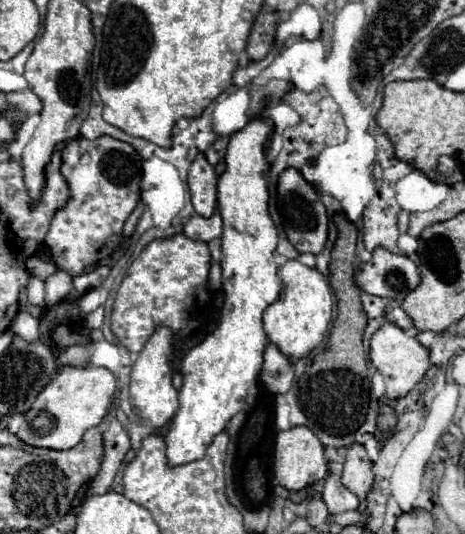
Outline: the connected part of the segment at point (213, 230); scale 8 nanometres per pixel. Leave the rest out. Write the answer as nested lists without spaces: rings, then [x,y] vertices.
[[[218,211],[210,219],[204,219],[200,215],[192,215],[184,223],[184,235],[194,241],[204,241],[204,243],[220,237],[222,235],[222,221],[220,221]]]

